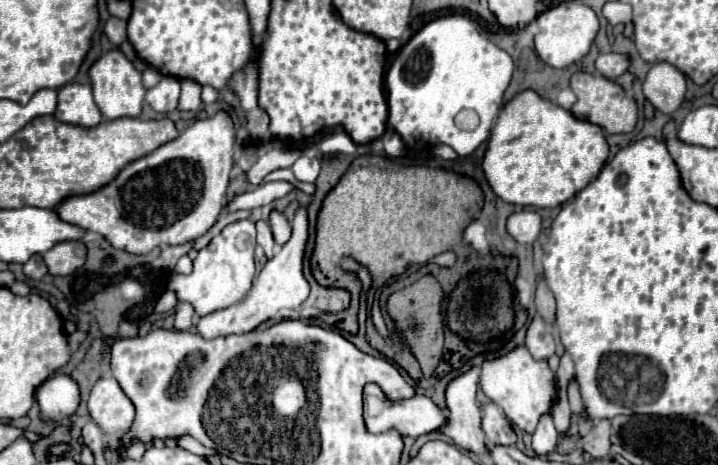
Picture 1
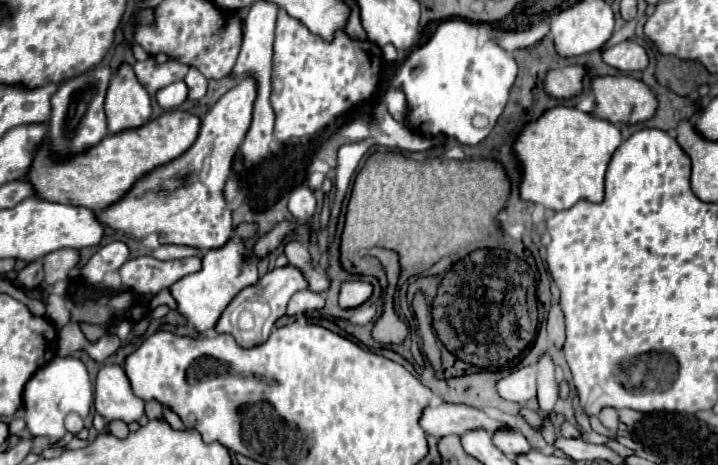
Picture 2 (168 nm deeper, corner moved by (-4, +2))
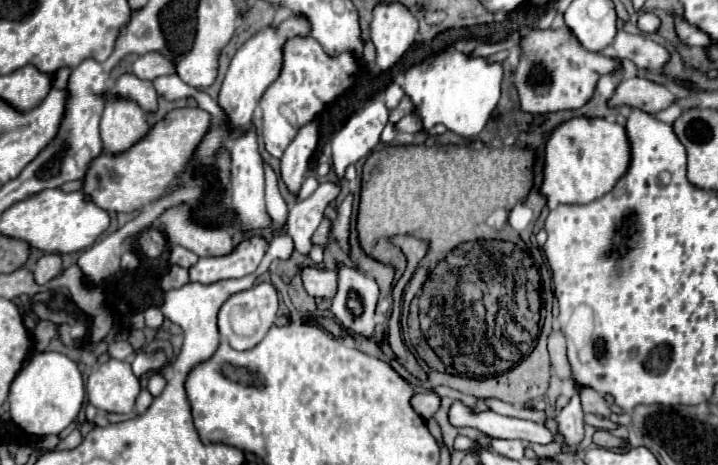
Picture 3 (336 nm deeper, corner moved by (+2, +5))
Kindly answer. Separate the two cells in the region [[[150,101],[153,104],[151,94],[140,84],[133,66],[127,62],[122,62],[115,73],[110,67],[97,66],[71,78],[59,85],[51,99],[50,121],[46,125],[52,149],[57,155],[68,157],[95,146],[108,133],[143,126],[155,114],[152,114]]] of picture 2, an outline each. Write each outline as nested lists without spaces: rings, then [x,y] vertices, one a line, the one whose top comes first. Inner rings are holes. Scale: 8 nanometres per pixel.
[[[122,62],[111,77],[104,101],[109,133],[117,134],[149,122],[155,114],[150,101],[153,104],[151,94],[136,78],[133,66]]]
[[[97,66],[59,85],[51,99],[50,121],[46,124],[47,137],[50,137],[52,149],[57,155],[68,157],[86,151],[108,135],[104,101],[112,76],[110,67]]]

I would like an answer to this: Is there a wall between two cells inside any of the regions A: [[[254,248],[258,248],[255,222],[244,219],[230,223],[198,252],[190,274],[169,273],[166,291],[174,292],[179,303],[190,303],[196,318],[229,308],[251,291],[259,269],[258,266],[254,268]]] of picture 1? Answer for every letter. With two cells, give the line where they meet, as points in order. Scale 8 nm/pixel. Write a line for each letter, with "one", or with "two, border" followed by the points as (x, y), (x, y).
A: one

